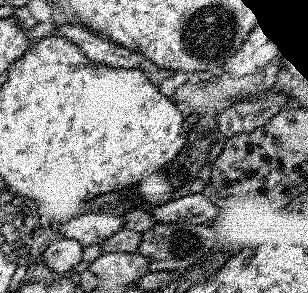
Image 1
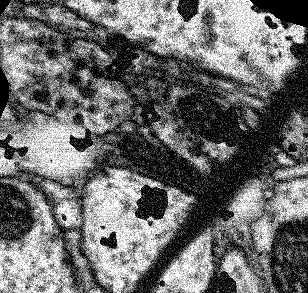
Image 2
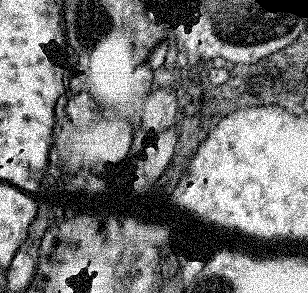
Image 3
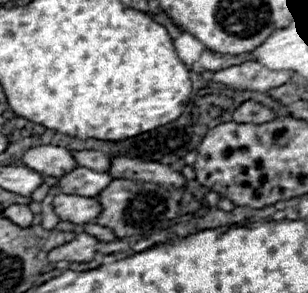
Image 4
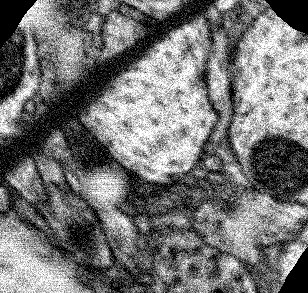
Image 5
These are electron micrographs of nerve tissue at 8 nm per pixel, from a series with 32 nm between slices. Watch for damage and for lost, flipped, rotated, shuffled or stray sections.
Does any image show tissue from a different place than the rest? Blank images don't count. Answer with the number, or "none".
none

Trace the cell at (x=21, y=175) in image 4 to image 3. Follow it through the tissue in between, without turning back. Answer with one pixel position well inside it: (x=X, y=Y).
(x=158, y=113)

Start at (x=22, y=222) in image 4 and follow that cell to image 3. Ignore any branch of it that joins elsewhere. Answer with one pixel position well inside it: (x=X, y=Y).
(x=140, y=82)

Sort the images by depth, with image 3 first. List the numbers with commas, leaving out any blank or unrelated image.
3, 5, 1, 2, 4

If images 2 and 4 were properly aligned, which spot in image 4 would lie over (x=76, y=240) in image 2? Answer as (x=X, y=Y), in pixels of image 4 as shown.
(x=173, y=32)

